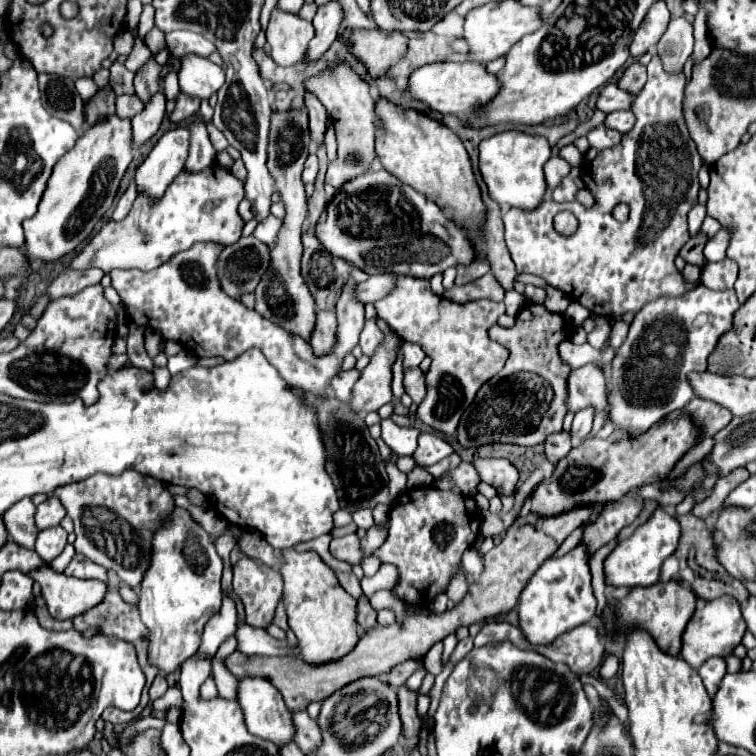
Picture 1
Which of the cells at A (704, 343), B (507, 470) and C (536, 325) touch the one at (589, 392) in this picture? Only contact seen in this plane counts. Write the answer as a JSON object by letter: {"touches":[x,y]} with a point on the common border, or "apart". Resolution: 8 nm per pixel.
{"A":{"touches":[606,389]},"B":"apart","C":{"touches":[566,390]}}

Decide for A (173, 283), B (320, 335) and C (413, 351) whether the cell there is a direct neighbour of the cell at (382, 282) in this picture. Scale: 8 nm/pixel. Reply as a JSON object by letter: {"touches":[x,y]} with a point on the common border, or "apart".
{"A":{"touches":[356,295]},"B":"apart","C":"apart"}

